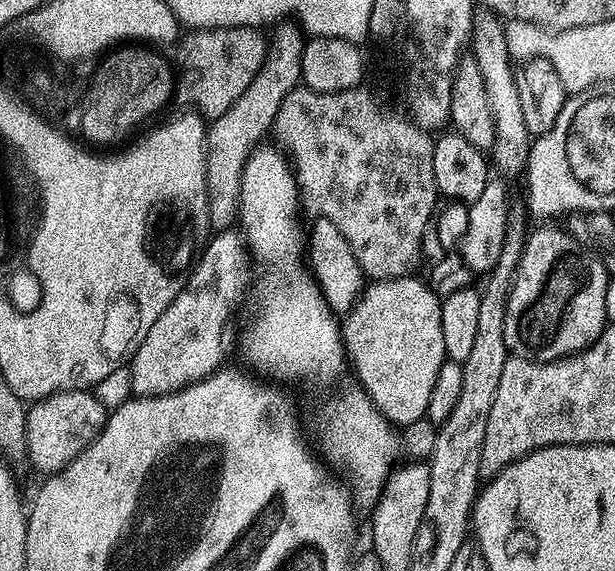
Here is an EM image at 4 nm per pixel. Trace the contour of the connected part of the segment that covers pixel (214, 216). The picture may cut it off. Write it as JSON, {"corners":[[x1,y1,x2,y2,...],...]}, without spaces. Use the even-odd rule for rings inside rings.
{"corners":[[283,21,273,28,260,73,236,97,236,101,206,128,206,188,210,198,210,226,215,232,231,230,239,222,238,198,242,192,242,174,250,152,267,138,280,109,280,101,293,87,302,83,302,50,306,48,304,32,297,22]]}

